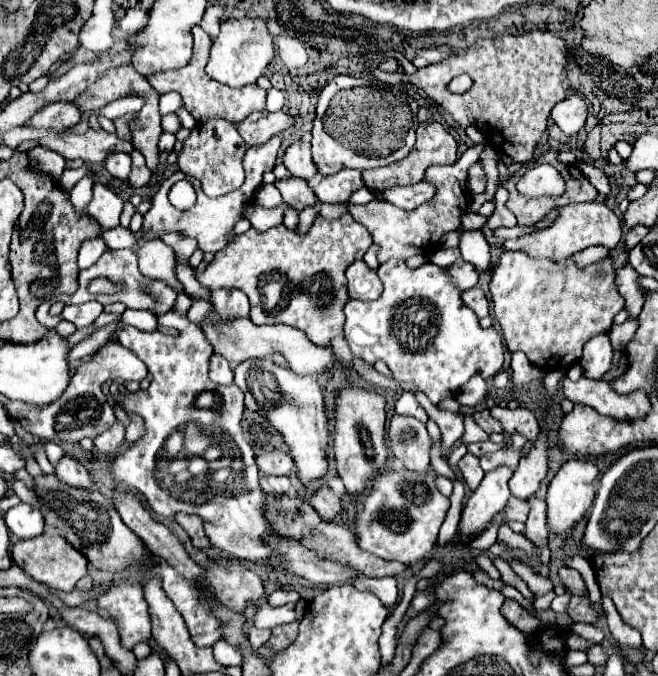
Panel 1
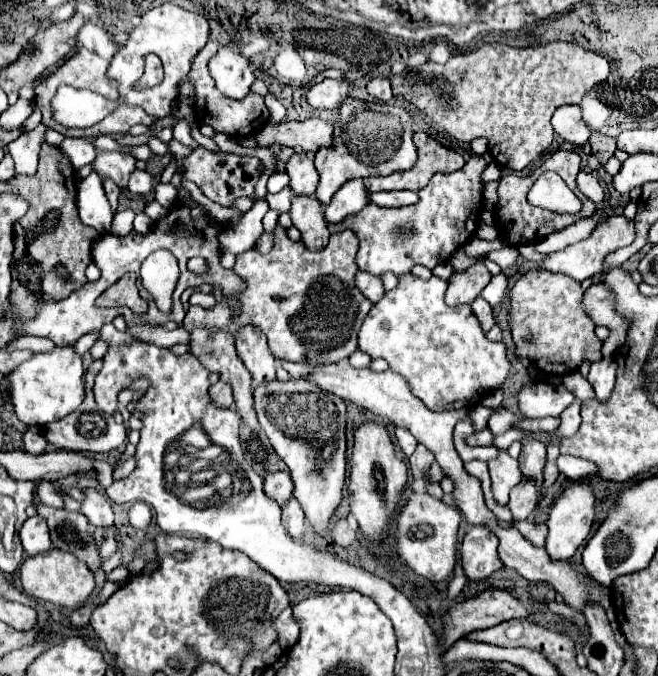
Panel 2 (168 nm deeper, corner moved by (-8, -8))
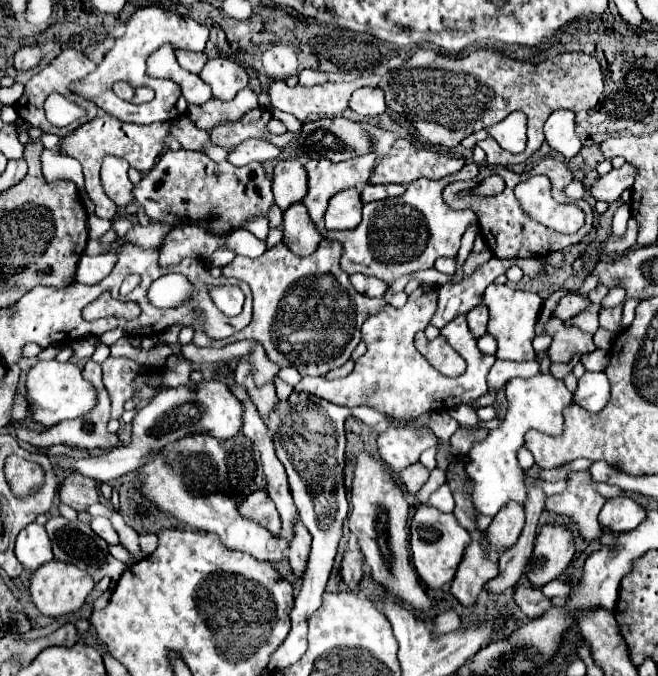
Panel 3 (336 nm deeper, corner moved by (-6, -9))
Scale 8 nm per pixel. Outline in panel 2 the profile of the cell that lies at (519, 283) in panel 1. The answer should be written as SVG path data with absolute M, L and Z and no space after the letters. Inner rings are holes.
M527 271L509 291L509 327L517 357L527 357L543 375L563 377L577 371L583 361L601 359L603 341L595 335L595 325L585 317L583 287L579 281L561 273Z

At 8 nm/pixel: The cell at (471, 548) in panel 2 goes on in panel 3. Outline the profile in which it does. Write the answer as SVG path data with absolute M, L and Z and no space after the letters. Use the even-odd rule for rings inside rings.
M475 538L459 564L455 580L451 582L451 594L463 604L473 606L477 602L479 592L485 588L489 580L497 576L497 564L491 562L483 544Z

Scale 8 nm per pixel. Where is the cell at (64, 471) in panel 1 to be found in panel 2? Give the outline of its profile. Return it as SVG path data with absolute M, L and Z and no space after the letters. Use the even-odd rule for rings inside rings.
M85 489L83 495L85 495L85 501L81 503L81 513L89 519L89 523L93 523L95 527L111 527L113 511L111 511L109 499L95 489Z

